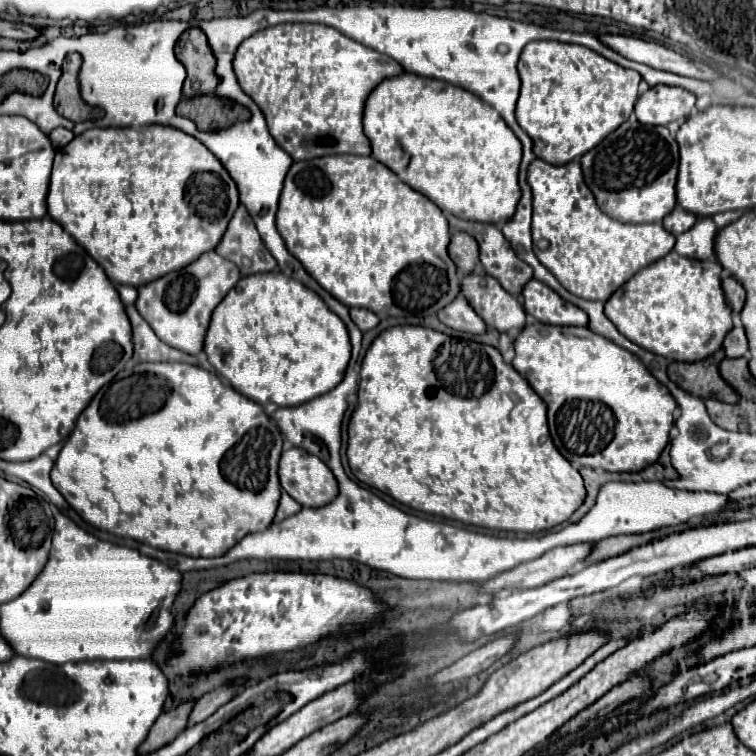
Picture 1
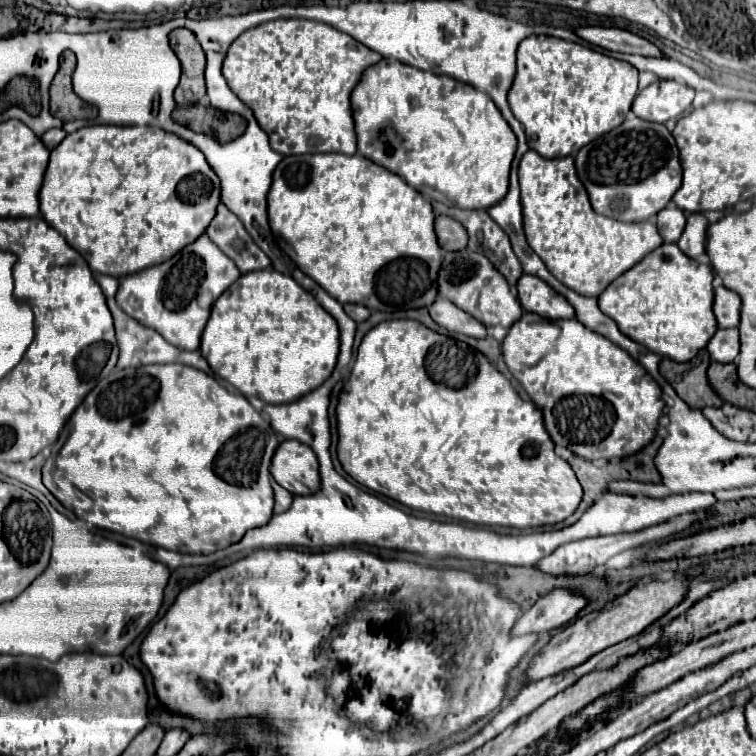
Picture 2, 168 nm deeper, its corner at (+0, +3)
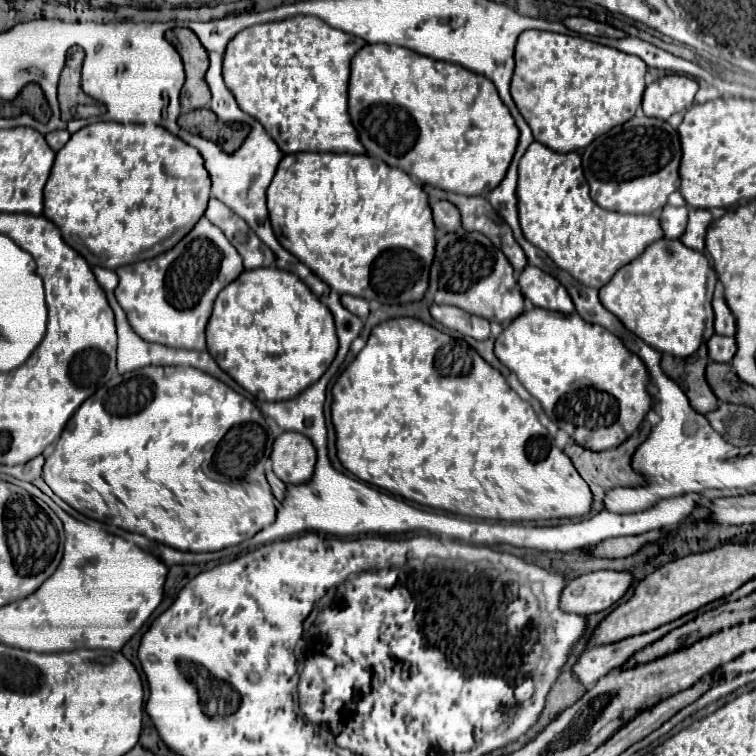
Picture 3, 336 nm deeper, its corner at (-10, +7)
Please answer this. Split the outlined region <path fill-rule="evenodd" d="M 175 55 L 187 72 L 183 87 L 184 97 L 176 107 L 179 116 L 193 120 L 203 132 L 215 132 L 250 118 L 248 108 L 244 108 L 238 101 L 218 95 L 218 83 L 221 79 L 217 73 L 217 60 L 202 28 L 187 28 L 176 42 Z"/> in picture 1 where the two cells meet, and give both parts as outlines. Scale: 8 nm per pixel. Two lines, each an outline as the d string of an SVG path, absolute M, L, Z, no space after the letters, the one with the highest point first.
M187 28L176 42L175 55L187 72L185 97L218 92L217 60L202 28Z
M218 92L184 96L177 104L176 113L193 120L203 132L215 132L238 121L247 121L251 116L248 108L244 108L238 101L221 97Z

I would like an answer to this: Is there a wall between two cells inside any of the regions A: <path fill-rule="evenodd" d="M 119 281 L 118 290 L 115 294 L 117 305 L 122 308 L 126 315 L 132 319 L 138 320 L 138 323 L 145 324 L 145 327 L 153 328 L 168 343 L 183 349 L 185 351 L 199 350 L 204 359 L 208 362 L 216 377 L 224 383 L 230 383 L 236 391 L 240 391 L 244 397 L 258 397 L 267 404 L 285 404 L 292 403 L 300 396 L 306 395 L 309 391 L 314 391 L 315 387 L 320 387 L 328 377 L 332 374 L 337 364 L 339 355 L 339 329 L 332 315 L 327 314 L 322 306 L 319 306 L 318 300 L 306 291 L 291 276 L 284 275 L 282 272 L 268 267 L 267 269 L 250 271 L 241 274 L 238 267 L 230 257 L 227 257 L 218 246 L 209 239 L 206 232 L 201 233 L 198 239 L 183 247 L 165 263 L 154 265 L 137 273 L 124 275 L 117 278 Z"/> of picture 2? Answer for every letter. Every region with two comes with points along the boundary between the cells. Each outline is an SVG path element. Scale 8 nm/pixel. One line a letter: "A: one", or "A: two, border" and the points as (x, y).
A: two, border (240, 273), (213, 301), (209, 316), (201, 332), (199, 349)

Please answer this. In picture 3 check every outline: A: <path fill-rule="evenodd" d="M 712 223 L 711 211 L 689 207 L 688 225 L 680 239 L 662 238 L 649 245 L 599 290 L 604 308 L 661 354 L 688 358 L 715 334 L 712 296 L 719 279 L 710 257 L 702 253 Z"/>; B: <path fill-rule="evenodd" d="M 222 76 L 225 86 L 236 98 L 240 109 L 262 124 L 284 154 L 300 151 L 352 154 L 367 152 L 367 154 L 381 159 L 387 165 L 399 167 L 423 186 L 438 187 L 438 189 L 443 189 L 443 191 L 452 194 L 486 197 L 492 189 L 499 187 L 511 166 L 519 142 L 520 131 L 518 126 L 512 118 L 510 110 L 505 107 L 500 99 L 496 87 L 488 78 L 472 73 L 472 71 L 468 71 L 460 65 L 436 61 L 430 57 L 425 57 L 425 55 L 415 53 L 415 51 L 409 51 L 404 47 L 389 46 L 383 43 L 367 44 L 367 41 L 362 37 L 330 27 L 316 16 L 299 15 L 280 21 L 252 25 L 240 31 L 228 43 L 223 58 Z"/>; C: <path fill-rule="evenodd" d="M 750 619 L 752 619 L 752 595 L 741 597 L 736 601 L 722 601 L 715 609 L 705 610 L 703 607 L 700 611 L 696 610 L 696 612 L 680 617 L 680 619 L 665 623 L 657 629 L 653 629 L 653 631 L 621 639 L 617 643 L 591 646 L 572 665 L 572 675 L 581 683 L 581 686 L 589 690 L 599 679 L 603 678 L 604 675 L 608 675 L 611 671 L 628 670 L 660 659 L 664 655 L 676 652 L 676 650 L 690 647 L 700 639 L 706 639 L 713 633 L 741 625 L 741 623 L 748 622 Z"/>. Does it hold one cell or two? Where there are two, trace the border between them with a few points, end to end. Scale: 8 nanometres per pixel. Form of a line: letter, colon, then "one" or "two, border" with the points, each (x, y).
A: two, border (679, 240), (690, 248), (701, 252)
B: two, border (366, 43), (351, 59), (347, 86), (349, 115), (365, 151)
C: two, border (705, 611), (700, 611), (681, 625), (676, 626), (636, 650), (619, 669)

